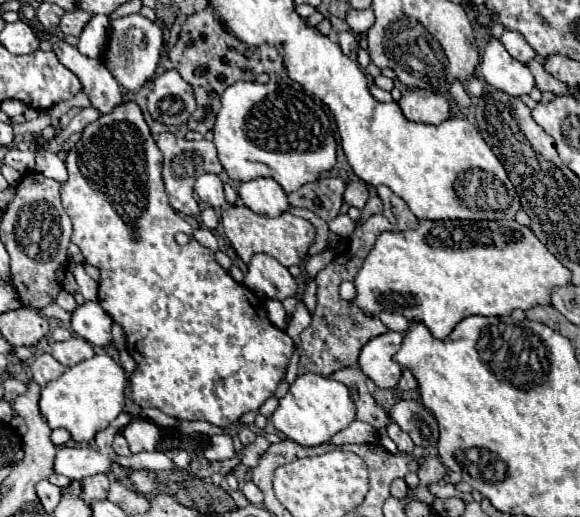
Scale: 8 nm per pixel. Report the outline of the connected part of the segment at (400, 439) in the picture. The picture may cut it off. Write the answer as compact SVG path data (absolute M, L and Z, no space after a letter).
M391 422L389 426L387 426L387 434L389 434L389 438L397 444L397 448L399 448L399 452L405 452L405 454L411 454L411 450L415 448L415 444L413 444L413 440L411 440L411 436L405 432L405 430L401 430L395 422Z

